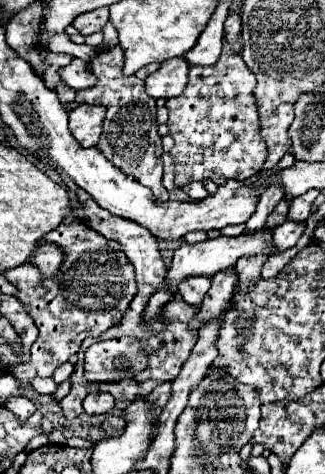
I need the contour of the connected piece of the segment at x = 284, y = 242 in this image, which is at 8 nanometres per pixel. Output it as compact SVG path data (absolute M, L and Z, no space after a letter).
M286 219L280 227L274 229L274 247L276 247L276 251L282 253L282 251L294 247L298 243L298 239L302 237L304 229L306 229L304 223L298 225L296 221L288 221Z

